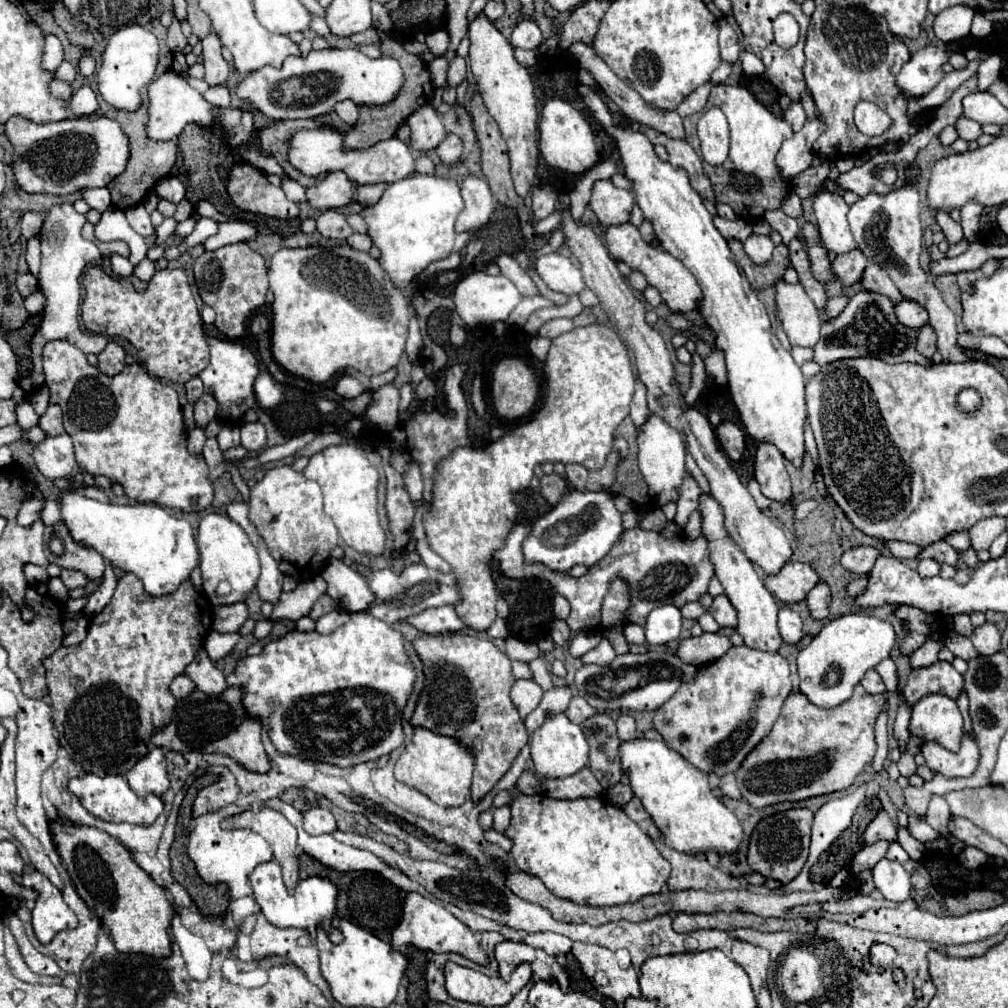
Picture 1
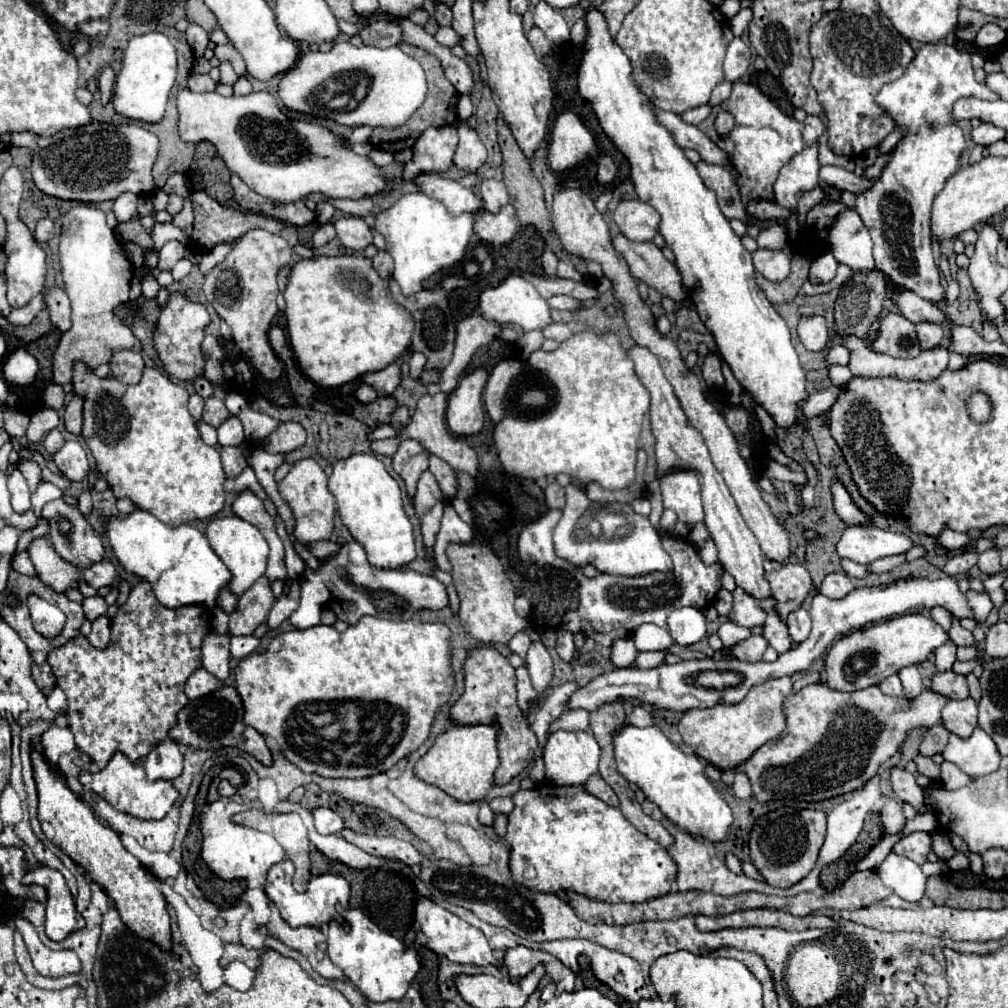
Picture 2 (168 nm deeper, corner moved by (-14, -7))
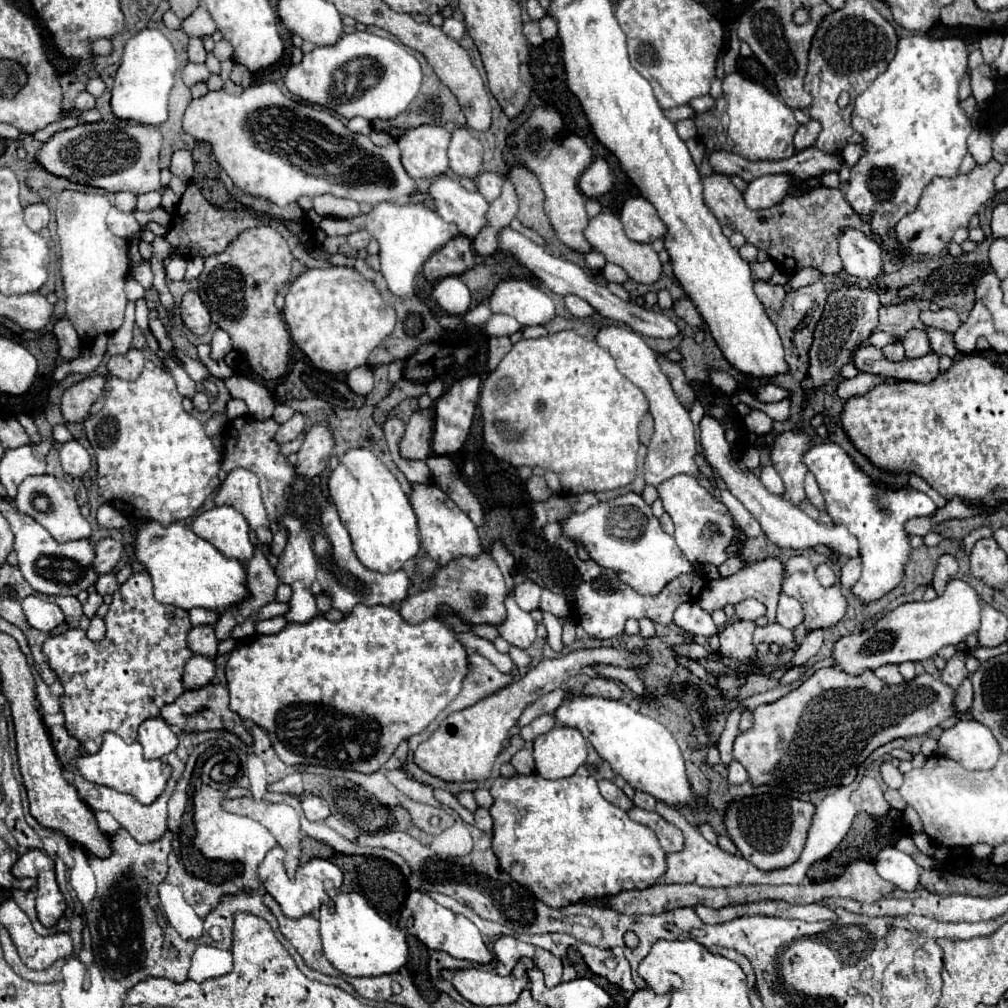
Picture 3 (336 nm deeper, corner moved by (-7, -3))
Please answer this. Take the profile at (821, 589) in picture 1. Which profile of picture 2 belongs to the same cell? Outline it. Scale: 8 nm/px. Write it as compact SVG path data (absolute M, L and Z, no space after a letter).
M830 574L830 576L826 576L826 580L820 586L820 592L832 600L844 598L850 590L854 590L854 584L850 582L850 578L846 574Z

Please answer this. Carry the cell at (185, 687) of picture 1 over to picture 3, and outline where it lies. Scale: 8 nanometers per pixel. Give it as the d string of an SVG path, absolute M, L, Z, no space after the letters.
M193 654L185 666L185 672L183 672L183 686L187 690L203 688L211 682L213 674L215 674L215 660L207 658L207 656Z

